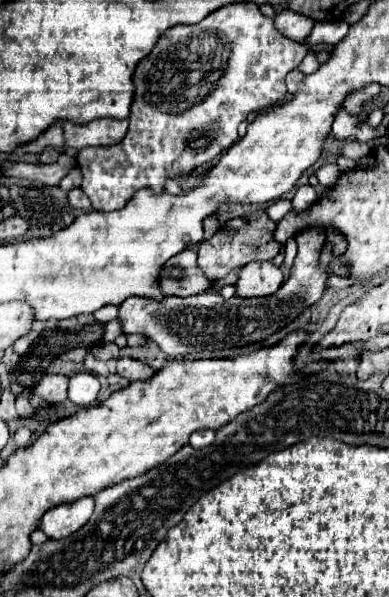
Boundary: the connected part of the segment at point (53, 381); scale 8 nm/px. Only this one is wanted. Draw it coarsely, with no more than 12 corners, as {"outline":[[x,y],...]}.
{"outline":[[45,373],[33,395],[51,405],[67,399],[69,377]]}

